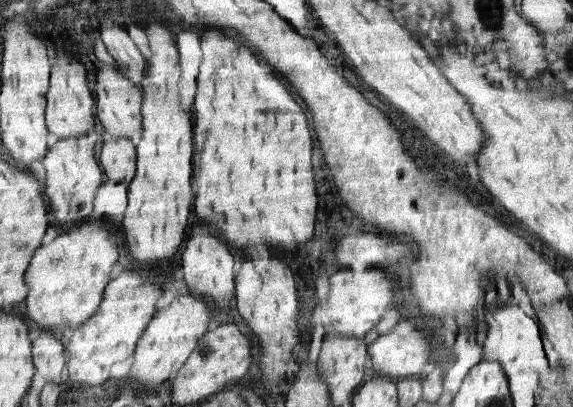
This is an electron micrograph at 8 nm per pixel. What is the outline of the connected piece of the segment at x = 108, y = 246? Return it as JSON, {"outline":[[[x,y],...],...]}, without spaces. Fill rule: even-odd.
{"outline":[[[99,224],[79,225],[73,232],[67,231],[63,236],[60,233],[48,245],[39,247],[26,274],[30,288],[25,302],[27,318],[36,322],[43,332],[69,335],[97,313],[119,256],[119,238],[113,236],[107,226]]]}

